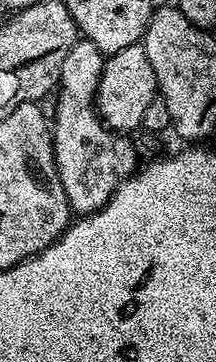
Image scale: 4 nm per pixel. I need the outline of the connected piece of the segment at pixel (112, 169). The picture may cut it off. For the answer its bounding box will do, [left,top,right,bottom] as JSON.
[52,38,140,214]

